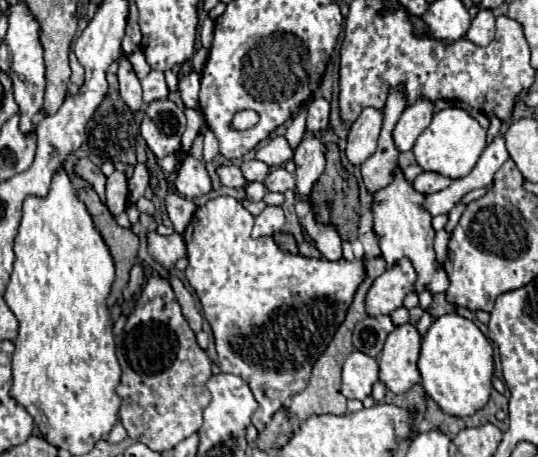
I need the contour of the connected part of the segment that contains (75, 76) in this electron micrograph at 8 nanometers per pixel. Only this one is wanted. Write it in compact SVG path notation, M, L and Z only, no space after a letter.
M70 52L70 68L72 68L72 76L70 76L70 84L68 84L68 94L76 94L84 82L84 68L78 62L78 58L74 56L74 52Z

